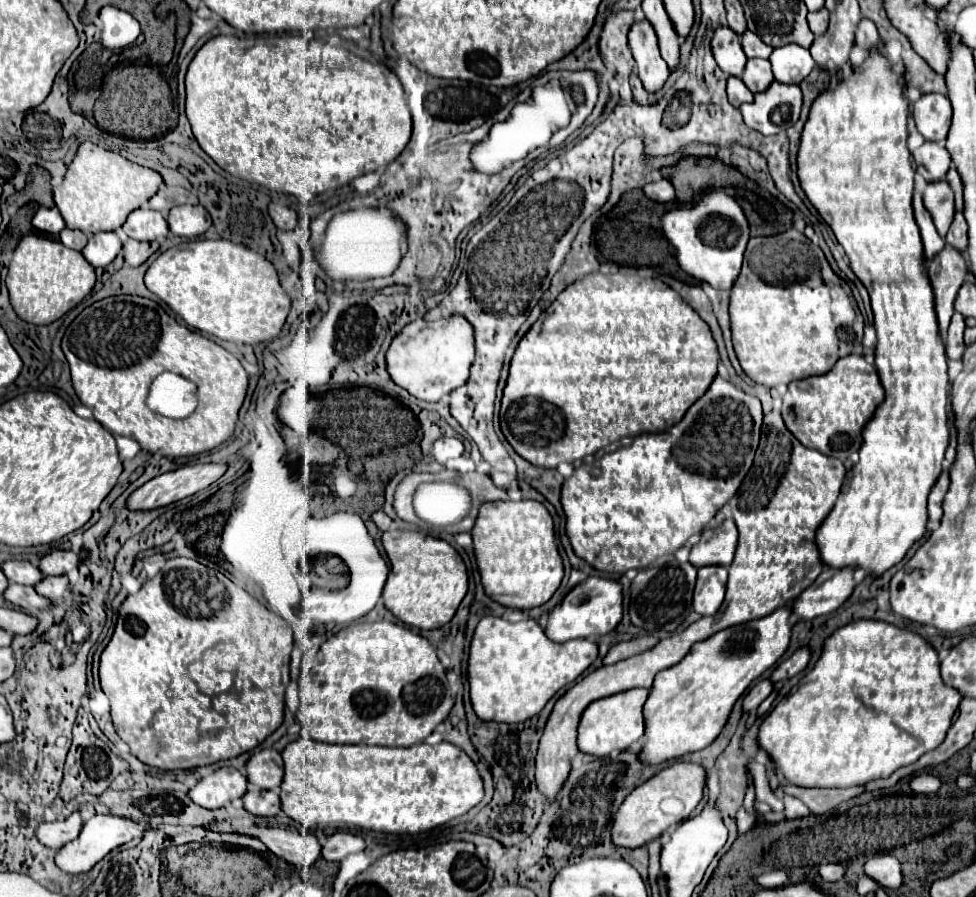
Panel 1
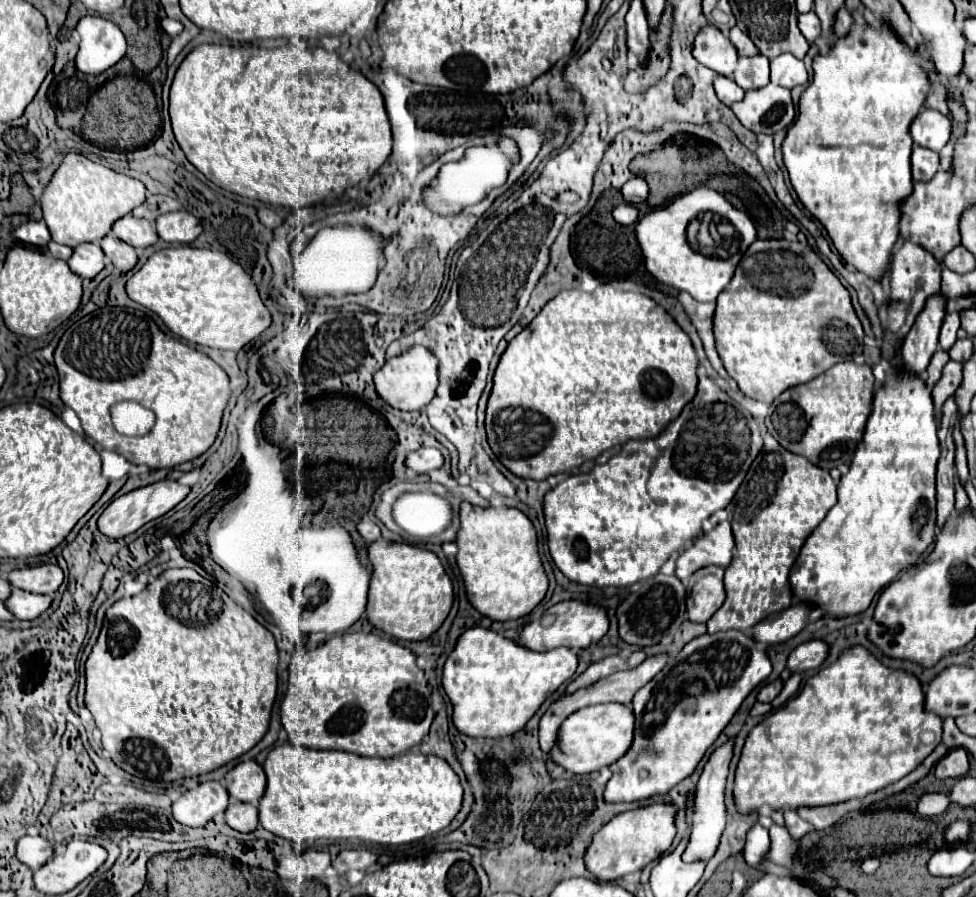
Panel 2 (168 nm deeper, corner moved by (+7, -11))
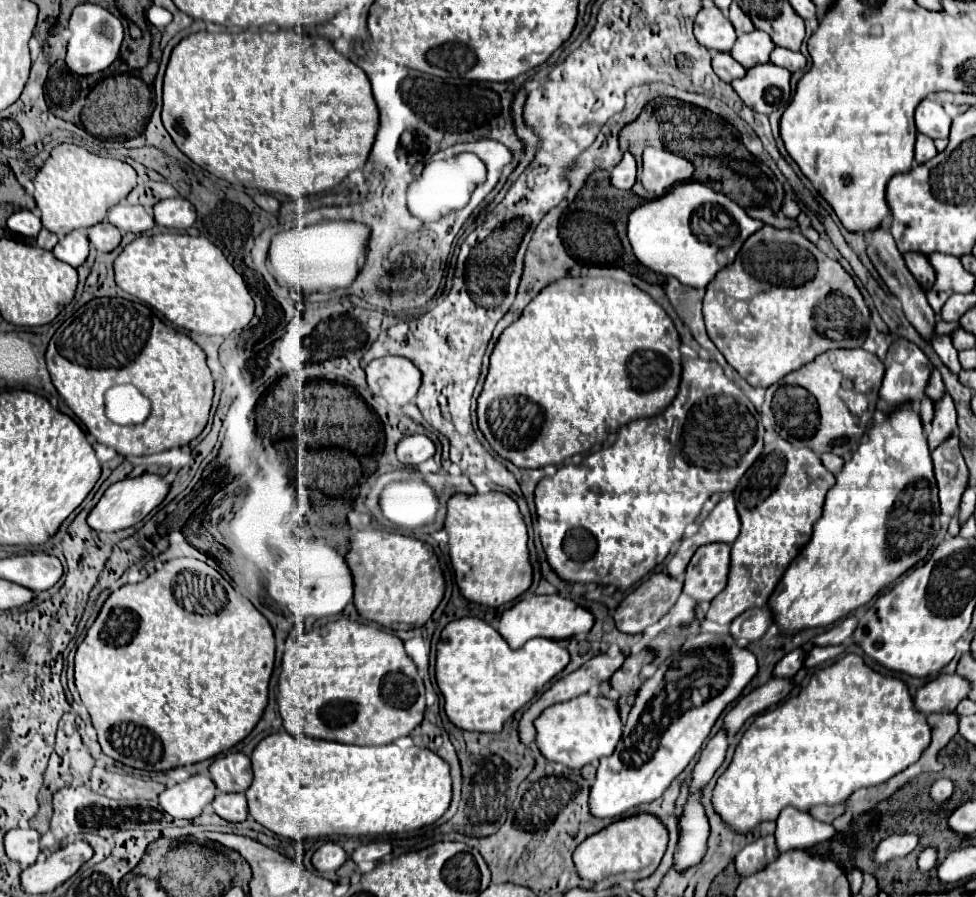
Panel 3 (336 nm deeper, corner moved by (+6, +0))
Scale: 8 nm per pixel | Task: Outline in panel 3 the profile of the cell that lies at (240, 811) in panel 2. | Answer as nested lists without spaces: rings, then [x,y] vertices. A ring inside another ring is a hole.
[[[217,788],[215,800],[213,800],[213,810],[229,822],[243,822],[249,818],[245,792],[221,792]]]

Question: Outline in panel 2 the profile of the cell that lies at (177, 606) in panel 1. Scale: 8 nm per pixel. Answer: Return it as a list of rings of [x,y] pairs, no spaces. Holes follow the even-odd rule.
[[[166,569],[154,583],[134,597],[124,597],[116,601],[104,617],[104,625],[92,653],[86,659],[86,693],[84,703],[92,713],[96,727],[102,733],[102,747],[110,753],[112,761],[130,775],[150,779],[150,781],[176,781],[184,777],[196,777],[210,773],[246,751],[250,751],[268,731],[270,711],[276,697],[276,667],[278,667],[278,649],[272,633],[262,627],[248,611],[236,605],[218,585],[198,575],[194,569]]]

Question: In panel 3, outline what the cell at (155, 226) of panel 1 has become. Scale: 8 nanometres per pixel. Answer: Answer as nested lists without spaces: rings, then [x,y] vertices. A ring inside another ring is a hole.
[[[117,204],[109,210],[109,222],[117,226],[121,232],[143,234],[155,226],[153,218],[143,210],[143,206]]]

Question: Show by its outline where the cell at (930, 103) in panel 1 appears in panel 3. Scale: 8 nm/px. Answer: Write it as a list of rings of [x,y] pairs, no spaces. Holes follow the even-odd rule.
[[[925,98],[915,110],[915,124],[921,134],[933,140],[947,138],[951,128],[951,116],[943,110],[939,102],[931,102]]]

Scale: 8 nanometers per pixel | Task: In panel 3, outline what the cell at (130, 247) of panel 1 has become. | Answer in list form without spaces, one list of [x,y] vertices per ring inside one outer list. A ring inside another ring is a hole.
[[[107,220],[91,226],[91,228],[87,230],[87,234],[89,234],[91,244],[93,244],[99,252],[113,252],[113,250],[121,244],[121,238],[123,238],[121,232],[119,232],[115,226],[111,226],[111,222],[107,222]]]

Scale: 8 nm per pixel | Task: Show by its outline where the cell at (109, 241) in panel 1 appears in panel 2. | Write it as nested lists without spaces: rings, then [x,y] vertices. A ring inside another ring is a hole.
[[[98,242],[80,243],[78,247],[74,247],[68,265],[82,279],[96,277],[104,269],[104,253],[98,247]]]

